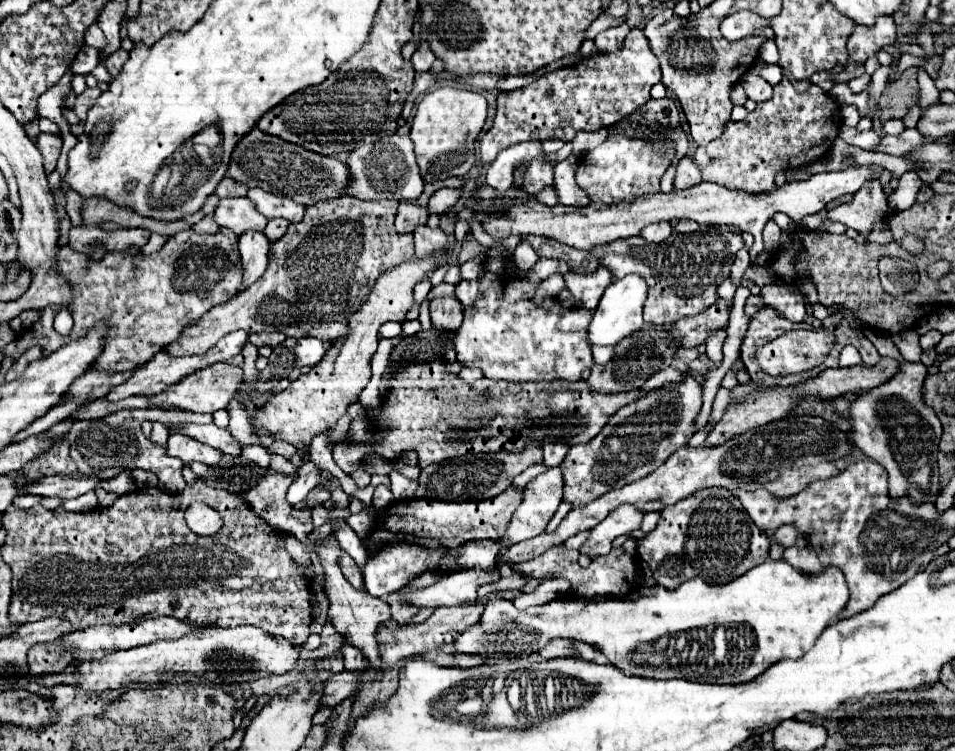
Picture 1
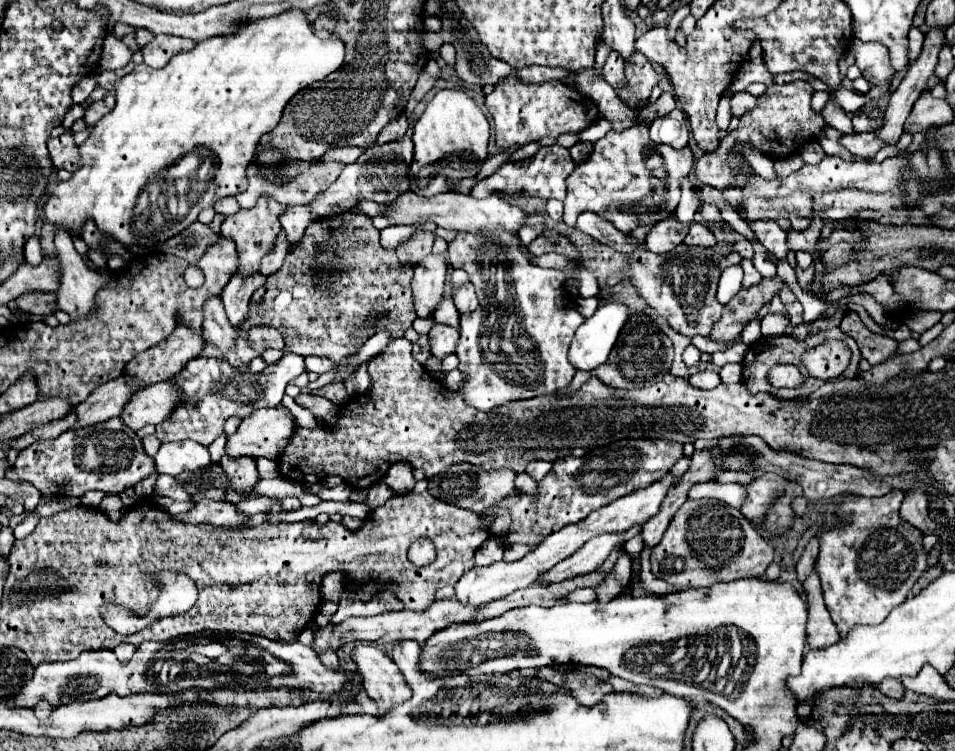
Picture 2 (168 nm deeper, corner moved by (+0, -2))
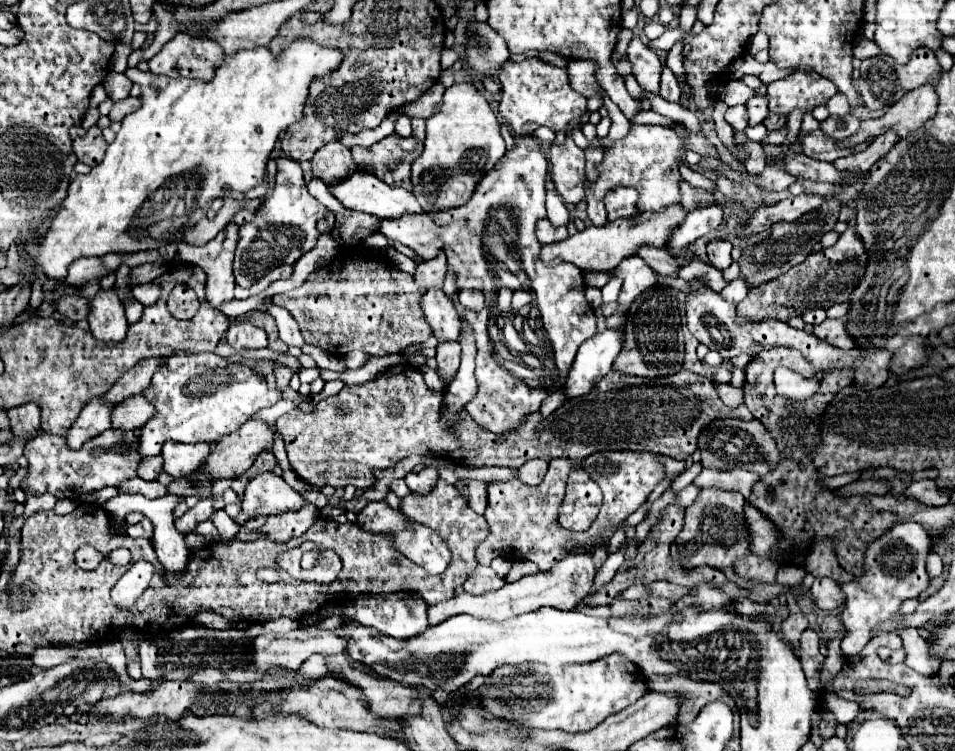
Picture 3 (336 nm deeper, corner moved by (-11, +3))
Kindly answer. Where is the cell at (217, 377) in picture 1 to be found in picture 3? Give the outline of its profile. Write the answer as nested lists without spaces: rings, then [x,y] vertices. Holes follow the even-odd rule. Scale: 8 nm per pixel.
[[[144,394],[130,396],[114,408],[112,428],[136,430],[136,428],[142,428],[150,418],[154,418],[154,414],[156,414],[154,404],[148,402]]]

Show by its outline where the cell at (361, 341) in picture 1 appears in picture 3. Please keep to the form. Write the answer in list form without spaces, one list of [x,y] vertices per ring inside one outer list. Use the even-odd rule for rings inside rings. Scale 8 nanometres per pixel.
[[[250,420],[240,430],[224,436],[212,444],[210,458],[204,462],[204,470],[212,480],[238,478],[244,474],[264,450],[274,448],[274,430],[262,420]]]

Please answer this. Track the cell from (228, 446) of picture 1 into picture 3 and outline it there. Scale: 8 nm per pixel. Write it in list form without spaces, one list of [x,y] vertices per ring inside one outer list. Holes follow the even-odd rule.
[[[262,472],[250,478],[242,498],[242,514],[236,518],[238,524],[244,524],[248,518],[256,518],[260,514],[272,516],[284,510],[298,510],[306,502],[304,498],[292,490],[282,476],[274,472]]]

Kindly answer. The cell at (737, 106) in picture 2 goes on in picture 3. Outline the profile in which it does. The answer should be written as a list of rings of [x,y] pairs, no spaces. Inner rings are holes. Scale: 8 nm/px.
[[[746,104],[740,106],[732,106],[726,110],[726,122],[734,128],[734,130],[744,130],[748,126],[748,118],[746,118]]]

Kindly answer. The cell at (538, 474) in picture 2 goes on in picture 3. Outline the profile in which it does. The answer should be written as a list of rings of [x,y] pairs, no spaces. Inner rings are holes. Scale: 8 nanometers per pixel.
[[[536,458],[536,460],[530,460],[518,468],[518,478],[526,484],[540,484],[546,470],[548,470],[548,462],[542,458]]]

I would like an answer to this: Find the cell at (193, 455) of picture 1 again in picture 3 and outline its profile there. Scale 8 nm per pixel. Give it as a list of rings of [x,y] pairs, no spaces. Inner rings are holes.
[[[166,442],[162,448],[164,472],[174,478],[184,478],[198,470],[210,456],[210,444],[186,444],[186,442]]]

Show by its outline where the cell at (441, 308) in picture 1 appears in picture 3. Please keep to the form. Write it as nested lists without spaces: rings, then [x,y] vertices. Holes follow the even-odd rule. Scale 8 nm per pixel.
[[[442,342],[436,348],[438,368],[446,378],[452,378],[460,366],[460,344],[458,342]]]

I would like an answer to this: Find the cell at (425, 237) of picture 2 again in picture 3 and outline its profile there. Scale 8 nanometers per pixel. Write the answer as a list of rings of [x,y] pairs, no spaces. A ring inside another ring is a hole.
[[[438,254],[438,258],[418,262],[416,272],[414,272],[414,280],[418,282],[418,286],[422,290],[440,288],[444,282],[444,274],[446,274],[446,256]]]

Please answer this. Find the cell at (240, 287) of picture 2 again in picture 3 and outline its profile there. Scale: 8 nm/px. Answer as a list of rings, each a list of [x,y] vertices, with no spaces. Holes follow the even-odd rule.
[[[234,320],[226,332],[226,340],[234,348],[264,348],[266,332],[252,324],[250,320]]]

